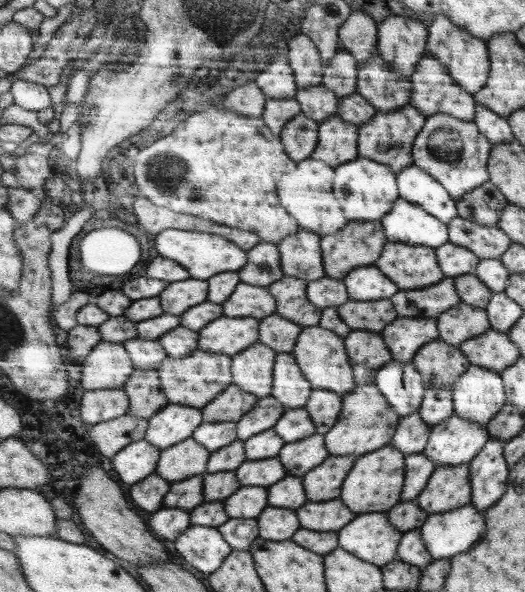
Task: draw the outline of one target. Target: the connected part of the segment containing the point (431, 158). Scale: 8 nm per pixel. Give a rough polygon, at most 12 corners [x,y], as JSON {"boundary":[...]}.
{"boundary":[[427,116],[416,166],[454,200],[490,179],[494,147],[472,120]]}

